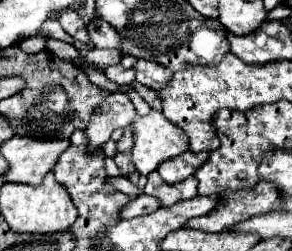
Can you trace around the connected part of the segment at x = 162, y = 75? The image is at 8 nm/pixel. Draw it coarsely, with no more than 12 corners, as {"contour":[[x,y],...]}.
{"contour":[[156,61],[136,63],[136,81],[160,91],[172,71]]}

